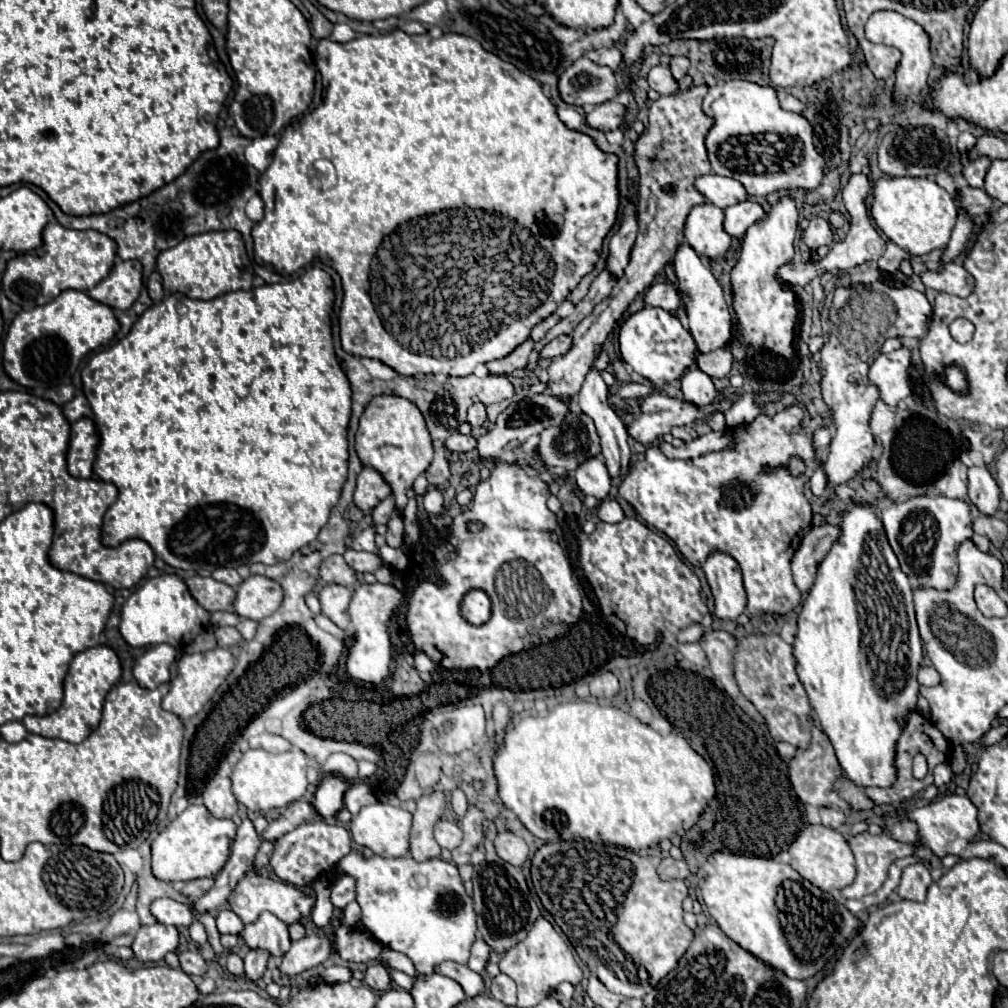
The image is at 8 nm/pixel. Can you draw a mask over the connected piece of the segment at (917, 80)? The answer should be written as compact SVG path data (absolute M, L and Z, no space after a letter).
M878 10L866 22L866 38L874 44L894 46L902 52L902 60L896 68L896 82L894 82L894 90L892 90L892 102L904 106L908 100L918 98L924 92L926 80L928 80L930 70L934 66L932 64L932 54L930 54L930 38L922 30L922 26L918 26L916 22L912 22L910 18L906 18L906 16L902 16L894 10Z

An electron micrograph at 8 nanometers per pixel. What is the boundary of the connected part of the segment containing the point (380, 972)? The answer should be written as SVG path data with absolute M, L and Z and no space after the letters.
M374 962L374 964L368 966L364 982L374 992L386 992L386 990L390 990L390 974L388 974L388 970L380 962Z

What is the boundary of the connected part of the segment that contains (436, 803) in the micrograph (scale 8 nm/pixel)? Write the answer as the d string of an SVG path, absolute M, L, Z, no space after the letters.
M430 792L420 796L410 836L410 856L414 860L422 862L440 856L440 846L434 840L434 826L442 818L446 806L448 802L444 792Z

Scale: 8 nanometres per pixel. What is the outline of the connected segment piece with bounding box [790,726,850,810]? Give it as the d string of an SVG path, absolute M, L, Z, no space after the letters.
M812 726L810 748L798 750L796 756L790 760L790 782L792 782L798 798L812 806L834 806L834 808L848 810L850 806L846 806L846 802L842 802L842 798L838 798L838 794L834 794L834 778L838 778L838 774L842 774L842 770L838 766L830 740L826 738L826 734L822 730Z

